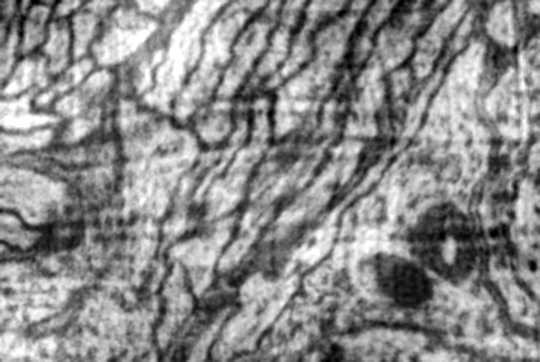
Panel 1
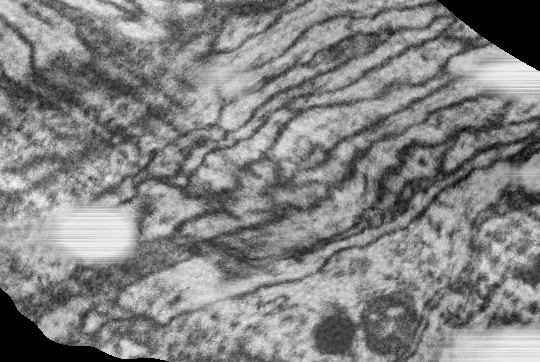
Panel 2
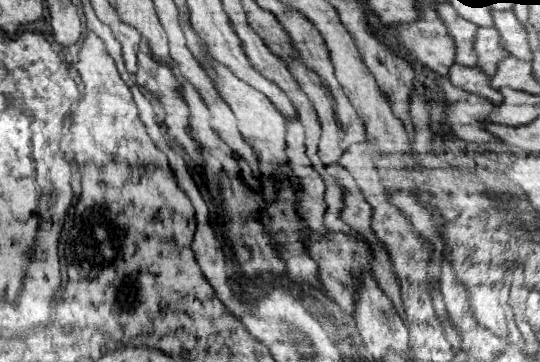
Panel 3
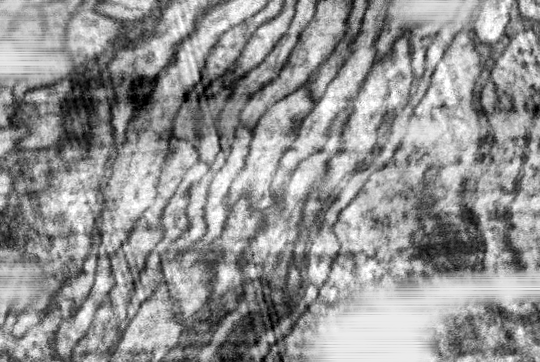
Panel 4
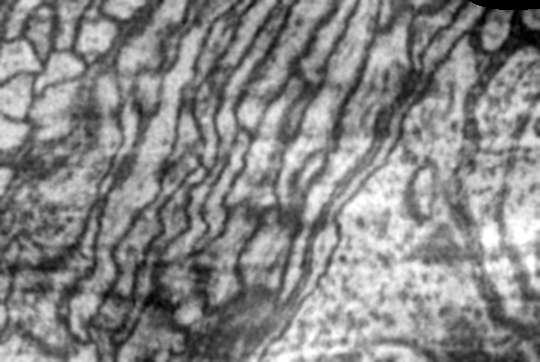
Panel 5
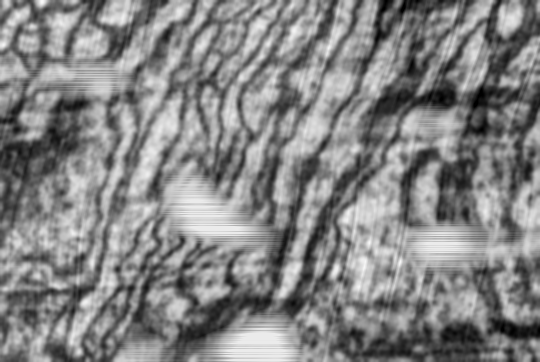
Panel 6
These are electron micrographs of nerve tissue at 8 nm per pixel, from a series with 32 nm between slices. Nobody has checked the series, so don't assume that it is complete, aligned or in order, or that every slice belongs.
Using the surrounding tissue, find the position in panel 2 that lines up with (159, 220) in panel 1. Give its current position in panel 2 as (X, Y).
(156, 150)

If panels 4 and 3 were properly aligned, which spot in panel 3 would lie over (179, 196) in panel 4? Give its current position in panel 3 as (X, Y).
(356, 194)

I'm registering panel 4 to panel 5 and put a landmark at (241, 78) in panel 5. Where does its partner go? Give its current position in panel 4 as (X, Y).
(247, 86)

